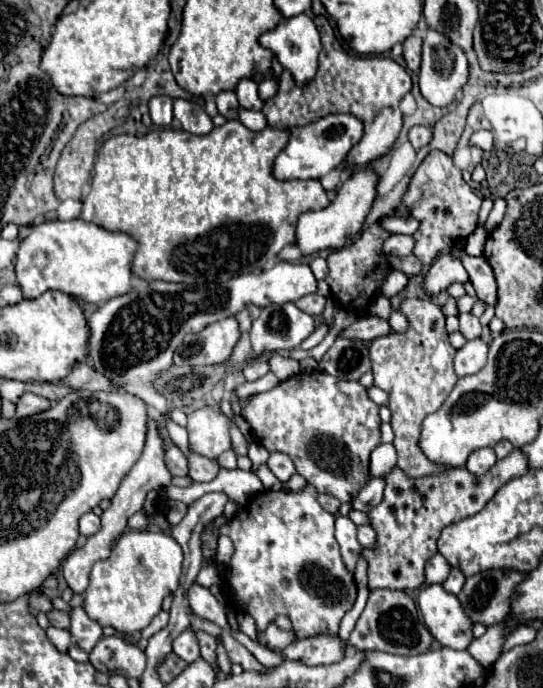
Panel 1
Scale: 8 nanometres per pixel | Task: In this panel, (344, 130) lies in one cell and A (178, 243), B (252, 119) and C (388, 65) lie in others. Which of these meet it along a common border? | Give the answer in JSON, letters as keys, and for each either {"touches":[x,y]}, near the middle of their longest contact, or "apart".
{"A":{"touches":[290,179]},"B":"apart","C":{"touches":[338,113]}}

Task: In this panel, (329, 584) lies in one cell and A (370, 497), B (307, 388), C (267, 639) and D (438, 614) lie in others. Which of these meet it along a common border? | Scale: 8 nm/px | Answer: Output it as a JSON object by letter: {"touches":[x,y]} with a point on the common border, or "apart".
{"A":"apart","B":{"touches":[315,488]},"C":{"touches":[265,628]},"D":"apart"}

